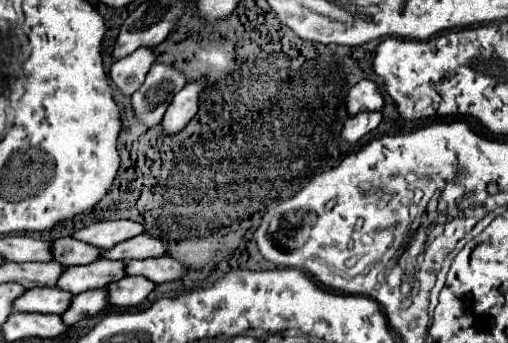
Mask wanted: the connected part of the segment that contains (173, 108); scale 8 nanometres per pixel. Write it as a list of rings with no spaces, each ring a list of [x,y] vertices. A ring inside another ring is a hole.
[[[203,80],[191,82],[173,96],[173,100],[161,120],[161,134],[163,136],[173,136],[189,124],[189,120],[197,114],[197,108],[199,108],[197,96],[203,90],[203,86],[205,86]]]

